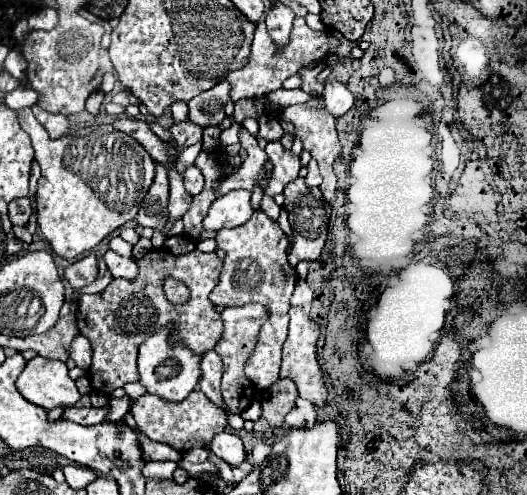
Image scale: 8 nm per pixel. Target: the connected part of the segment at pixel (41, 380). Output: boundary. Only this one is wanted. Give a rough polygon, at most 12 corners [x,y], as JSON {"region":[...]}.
{"region":[[42,356],[16,386],[46,412],[82,398],[66,364]]}

